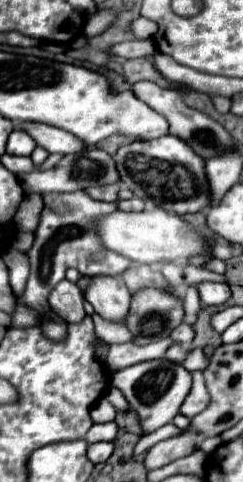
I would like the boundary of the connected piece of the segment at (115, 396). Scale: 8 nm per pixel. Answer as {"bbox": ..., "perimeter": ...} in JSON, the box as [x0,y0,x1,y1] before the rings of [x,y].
{"bbox":[105,386,129,412],"perimeter":[[[109,386],[105,392],[105,398],[119,410],[119,412],[129,412],[129,404],[125,400],[125,396],[121,394],[121,390],[117,390],[115,386]]]}

